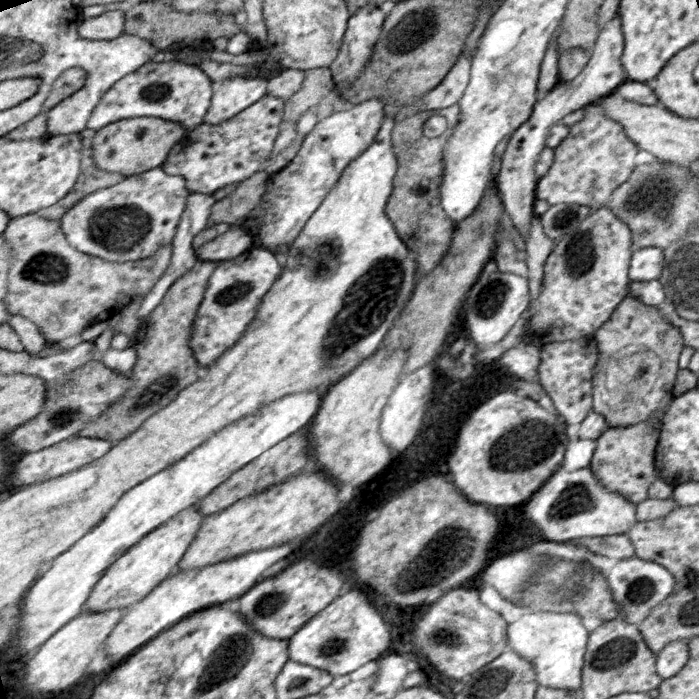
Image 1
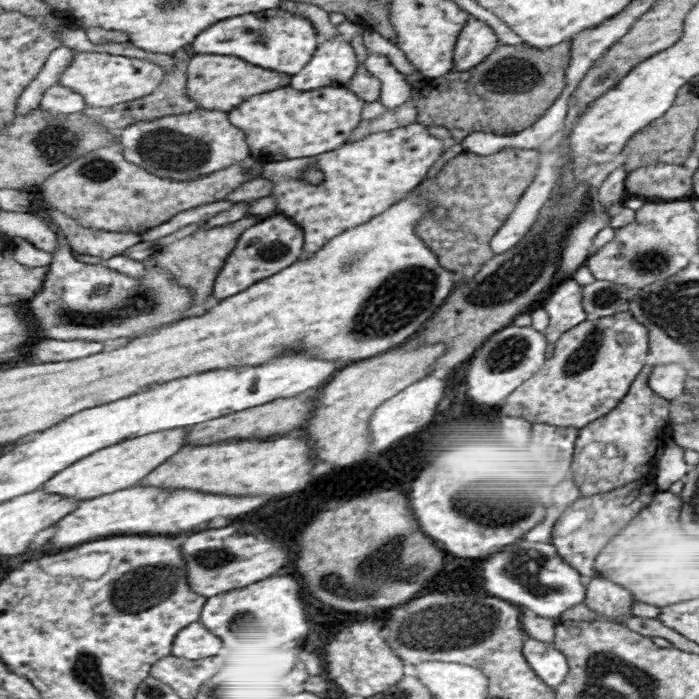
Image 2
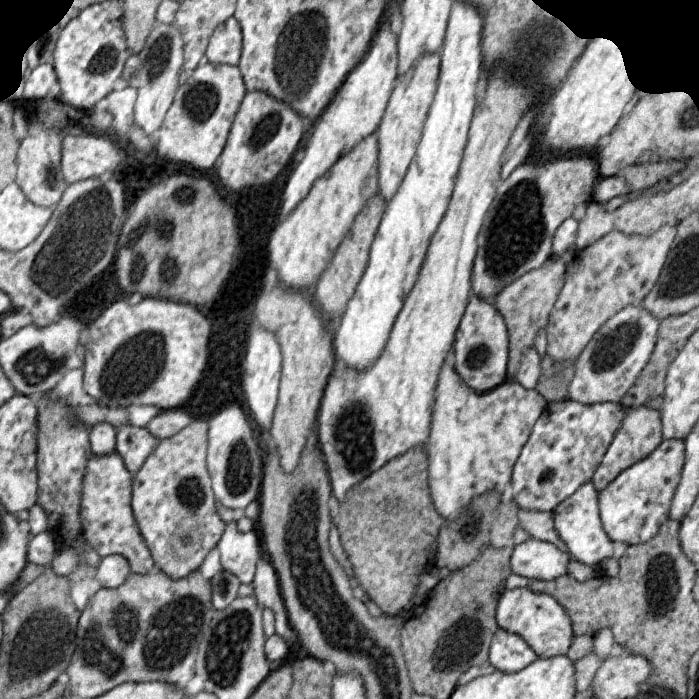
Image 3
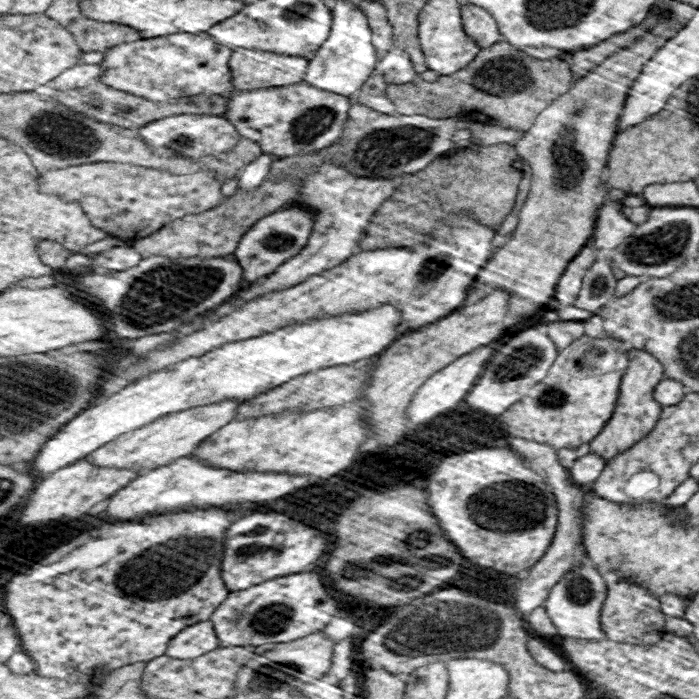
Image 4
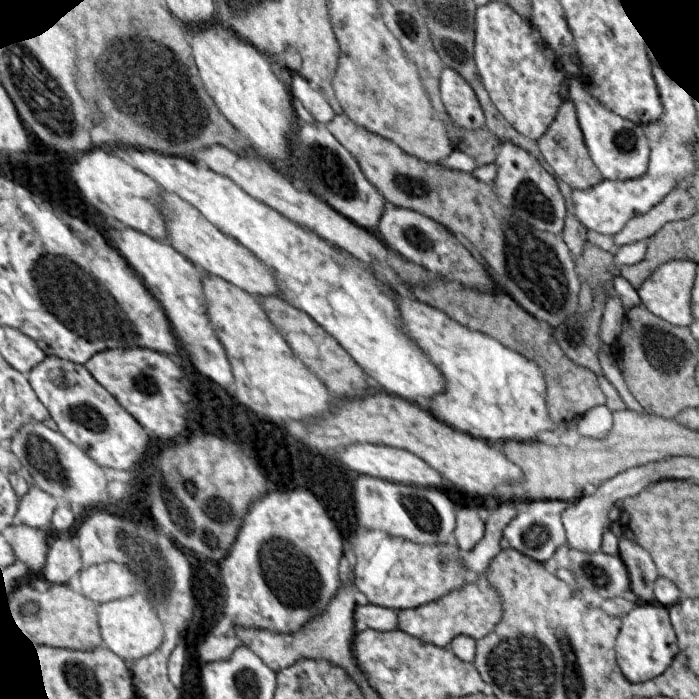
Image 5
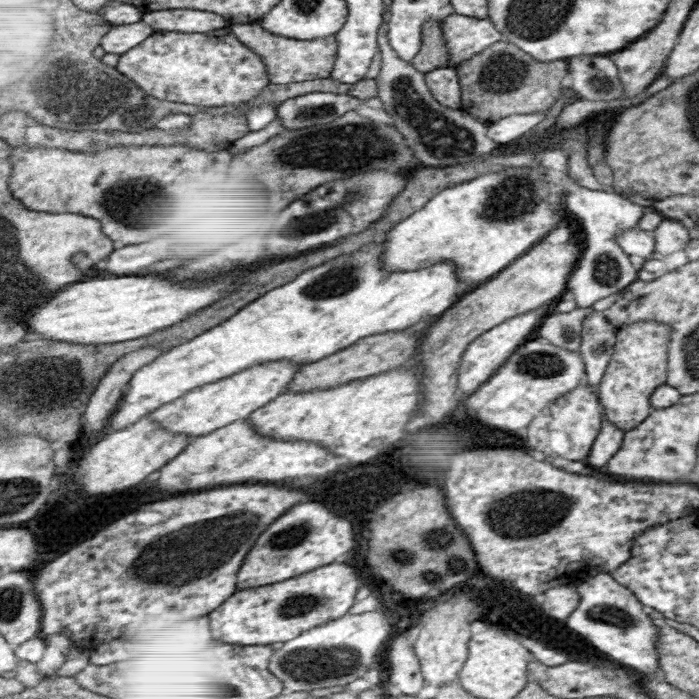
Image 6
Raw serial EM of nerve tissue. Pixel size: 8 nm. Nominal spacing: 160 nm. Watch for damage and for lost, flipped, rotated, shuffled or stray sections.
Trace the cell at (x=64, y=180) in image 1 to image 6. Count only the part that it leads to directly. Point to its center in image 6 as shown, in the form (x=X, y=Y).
(x=192, y=69)

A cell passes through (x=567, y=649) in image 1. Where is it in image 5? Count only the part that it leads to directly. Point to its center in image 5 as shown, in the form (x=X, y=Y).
(x=130, y=628)

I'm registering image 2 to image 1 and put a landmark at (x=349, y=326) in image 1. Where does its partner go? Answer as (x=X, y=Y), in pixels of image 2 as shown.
(x=357, y=327)

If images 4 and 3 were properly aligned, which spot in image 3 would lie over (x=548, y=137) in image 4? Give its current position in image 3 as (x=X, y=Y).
(x=384, y=638)

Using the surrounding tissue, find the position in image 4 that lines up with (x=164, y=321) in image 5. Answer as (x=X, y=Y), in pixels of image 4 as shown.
(x=235, y=498)

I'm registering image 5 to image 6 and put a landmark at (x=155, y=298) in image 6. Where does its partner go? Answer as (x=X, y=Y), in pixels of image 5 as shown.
(x=301, y=154)

